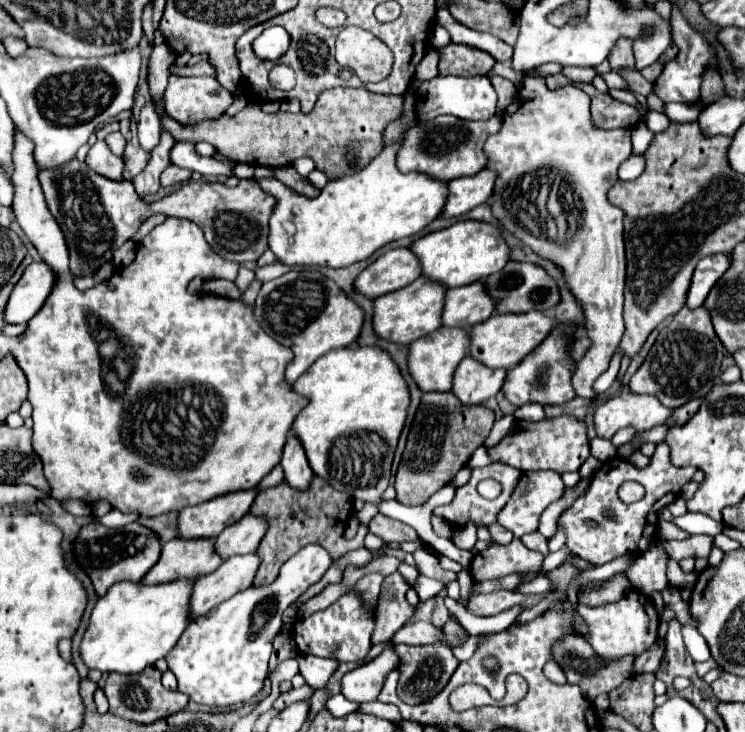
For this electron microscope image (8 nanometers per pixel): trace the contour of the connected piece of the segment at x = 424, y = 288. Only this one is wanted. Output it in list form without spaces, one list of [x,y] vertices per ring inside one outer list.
[[[420,276],[406,288],[376,298],[374,300],[376,334],[384,340],[398,342],[398,344],[410,344],[412,340],[432,334],[434,330],[440,328],[440,310],[444,306],[444,294],[446,288],[440,288],[440,284],[432,284],[432,280],[428,280],[426,276]]]

